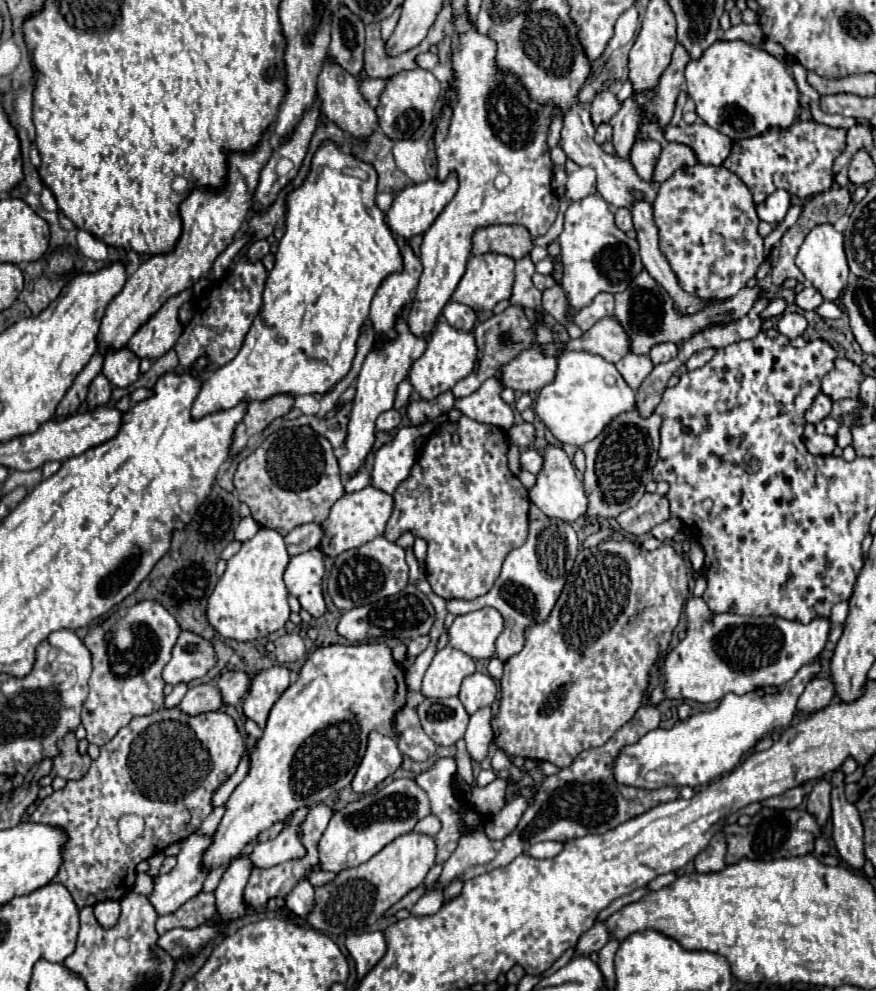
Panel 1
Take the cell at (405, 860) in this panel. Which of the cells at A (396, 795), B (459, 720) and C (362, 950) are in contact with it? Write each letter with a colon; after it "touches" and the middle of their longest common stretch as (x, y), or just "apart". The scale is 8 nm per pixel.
A: touches (374, 853)
B: apart
C: touches (358, 933)

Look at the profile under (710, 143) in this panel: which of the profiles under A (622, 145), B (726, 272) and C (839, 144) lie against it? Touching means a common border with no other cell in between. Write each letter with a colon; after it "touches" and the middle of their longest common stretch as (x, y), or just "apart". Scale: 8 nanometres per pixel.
A: apart
B: touches (710, 164)
C: touches (729, 153)

